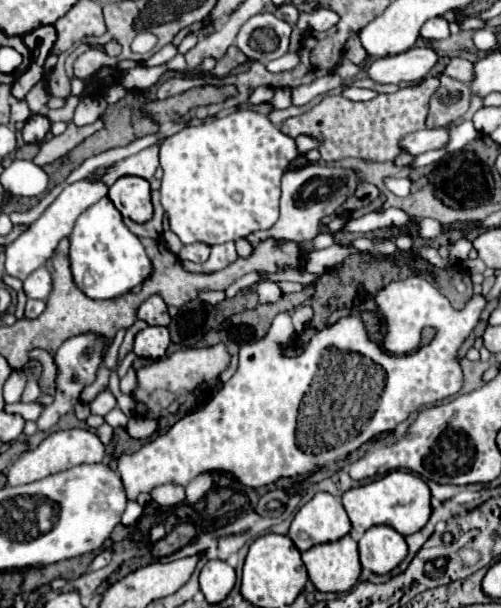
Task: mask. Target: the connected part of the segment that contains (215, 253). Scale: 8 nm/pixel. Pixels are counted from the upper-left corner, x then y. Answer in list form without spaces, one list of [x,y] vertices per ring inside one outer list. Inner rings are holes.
[[[222,243],[222,245],[214,245],[212,247],[212,253],[210,253],[210,259],[206,263],[190,263],[190,261],[184,261],[182,267],[190,273],[214,273],[214,271],[220,271],[222,267],[230,265],[232,261],[238,259],[238,253],[236,253],[236,247],[234,243]]]

